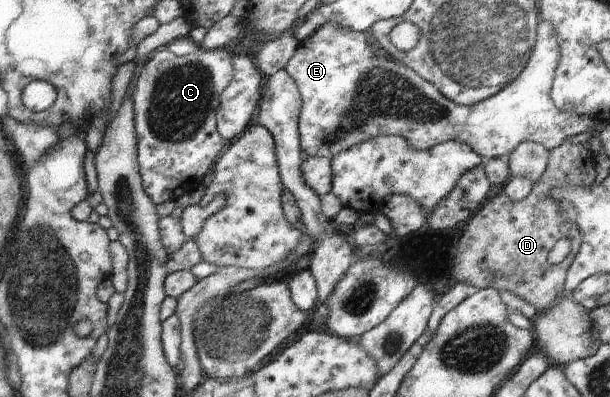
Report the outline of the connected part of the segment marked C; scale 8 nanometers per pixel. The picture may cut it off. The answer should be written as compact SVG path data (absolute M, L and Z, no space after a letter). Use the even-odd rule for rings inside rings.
M202 46L183 57L177 57L168 48L162 48L139 72L136 90L131 96L137 161L144 190L155 205L166 200L175 201L179 196L196 190L226 148L227 142L218 132L215 116L222 101L221 94L232 80L233 56L224 49L210 50Z

